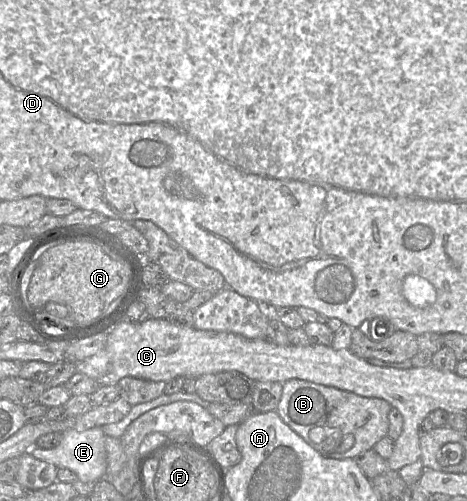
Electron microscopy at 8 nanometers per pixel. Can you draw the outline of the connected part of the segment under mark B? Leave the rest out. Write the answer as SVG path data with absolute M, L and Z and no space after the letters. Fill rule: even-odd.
M290 379L283 383L282 396L276 412L284 423L323 456L354 459L360 453L372 449L379 440L387 436L391 408L384 399L367 398L331 386ZM315 427L339 428L341 433L325 437L321 445L315 444L309 437L310 430Z

